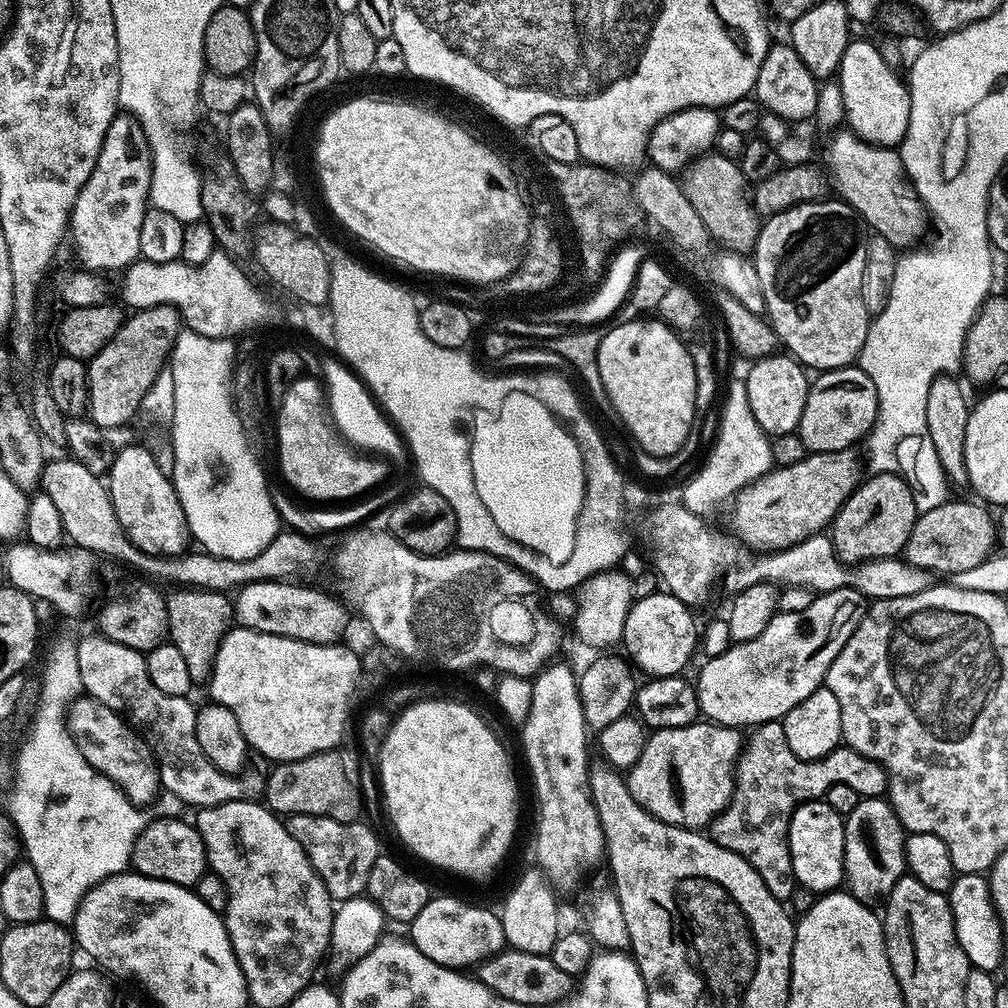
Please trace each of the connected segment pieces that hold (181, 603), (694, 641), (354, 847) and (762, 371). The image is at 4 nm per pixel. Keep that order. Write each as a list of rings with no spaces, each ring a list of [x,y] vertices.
[[[176,590],[168,601],[168,640],[182,653],[193,685],[207,681],[220,649],[220,643],[230,630],[234,604],[223,591]]]
[[[657,590],[644,597],[641,600],[635,601],[626,614],[625,630],[622,639],[622,648],[625,648],[627,659],[639,671],[644,671],[643,674],[648,678],[658,676],[679,676],[685,670],[684,667],[692,660],[692,651],[697,651],[698,648],[698,624],[696,628],[696,620],[692,617],[693,609],[689,605],[684,604],[678,598],[669,596],[667,591]]]
[[[310,814],[287,817],[290,834],[306,850],[308,860],[314,866],[318,878],[332,895],[333,901],[341,902],[361,895],[368,887],[370,870],[382,855],[380,840],[364,825],[364,822],[343,824],[334,818],[322,818]]]
[[[791,354],[780,355],[764,356],[755,361],[751,365],[752,369],[749,370],[748,376],[743,377],[750,410],[754,410],[754,418],[758,422],[758,426],[769,437],[799,429],[810,383],[809,373],[795,356]]]

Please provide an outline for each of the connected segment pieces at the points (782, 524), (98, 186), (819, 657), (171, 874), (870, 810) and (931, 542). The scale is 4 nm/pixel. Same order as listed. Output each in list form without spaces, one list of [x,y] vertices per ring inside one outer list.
[[[851,447],[837,452],[813,452],[796,464],[773,467],[771,472],[747,484],[731,501],[735,535],[757,553],[767,554],[823,533],[848,495],[862,483],[860,456],[856,451]]]
[[[117,114],[106,130],[98,162],[70,213],[70,236],[76,239],[76,252],[85,269],[119,268],[124,270],[140,256],[140,227],[146,211],[148,191],[152,185],[152,150],[143,124],[131,114]]]
[[[839,588],[833,592],[817,595],[806,606],[806,610],[797,612],[777,611],[772,621],[758,634],[758,638],[741,640],[733,643],[726,654],[707,657],[700,668],[700,677],[695,677],[694,683],[701,713],[711,723],[722,724],[725,728],[737,730],[751,729],[758,724],[765,724],[771,720],[783,721],[784,715],[802,698],[810,698],[814,690],[818,690],[825,683],[830,662],[838,658],[842,646],[854,634],[854,630],[862,622],[866,611],[866,597],[857,588]]]
[[[152,820],[145,823],[136,843],[132,845],[131,867],[141,876],[174,882],[191,889],[209,871],[204,843],[195,823],[184,820]]]
[[[862,798],[858,806],[854,806],[854,810],[850,810],[850,814],[844,817],[844,833],[844,878],[847,891],[864,904],[879,905],[894,890],[901,876],[905,875],[906,830],[900,825],[887,799]]]
[[[950,498],[942,506],[934,506],[934,510],[919,513],[914,522],[914,530],[910,530],[908,544],[903,550],[908,563],[925,568],[933,574],[951,574],[974,570],[974,566],[993,555],[995,548],[992,547],[998,543],[997,521],[987,512],[989,509],[983,503],[975,503]]]

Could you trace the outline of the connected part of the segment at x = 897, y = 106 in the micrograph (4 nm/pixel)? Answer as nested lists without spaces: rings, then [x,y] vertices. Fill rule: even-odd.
[[[853,39],[846,46],[846,54],[842,54],[838,83],[847,127],[870,144],[896,148],[904,139],[910,122],[910,94],[907,83],[896,77],[883,54],[870,41]]]

